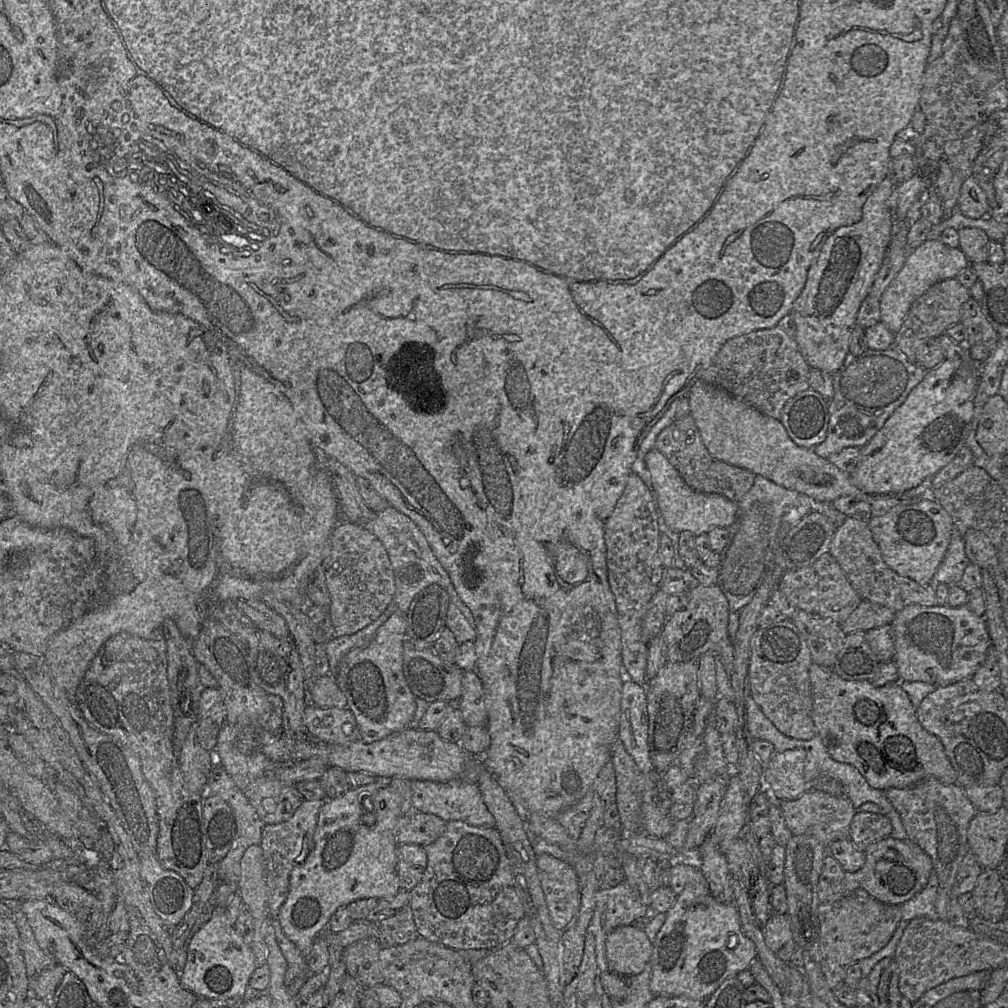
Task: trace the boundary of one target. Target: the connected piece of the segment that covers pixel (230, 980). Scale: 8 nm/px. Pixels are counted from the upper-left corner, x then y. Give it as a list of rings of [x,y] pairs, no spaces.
[[[216,905],[207,922],[193,935],[187,948],[187,958],[179,981],[198,998],[243,998],[249,979],[256,968],[251,946],[230,925],[226,907]]]

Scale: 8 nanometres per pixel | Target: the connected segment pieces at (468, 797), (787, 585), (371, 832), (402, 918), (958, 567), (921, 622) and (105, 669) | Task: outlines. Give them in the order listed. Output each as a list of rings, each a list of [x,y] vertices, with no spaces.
[[[457,778],[449,782],[433,782],[427,780],[410,780],[411,802],[413,809],[422,813],[434,814],[448,821],[459,820],[469,825],[491,828],[495,826],[495,818],[487,809],[478,786]]]
[[[829,552],[807,567],[785,571],[778,587],[788,601],[799,610],[833,620],[838,624],[844,622],[862,602],[840,565]]]
[[[380,777],[366,785],[358,786],[356,788],[350,788],[346,793],[333,799],[327,799],[325,804],[322,806],[318,819],[317,825],[313,835],[313,847],[309,852],[305,861],[296,866],[290,873],[289,876],[289,892],[288,896],[281,906],[276,920],[279,921],[283,932],[291,940],[300,952],[306,957],[309,953],[314,940],[327,928],[327,924],[331,916],[340,907],[346,907],[349,903],[365,898],[377,898],[383,899],[385,897],[394,897],[400,891],[400,881],[396,873],[397,864],[397,846],[398,843],[395,838],[395,827],[397,820],[404,814],[401,813],[401,796],[390,786],[390,777]]]
[[[409,906],[398,909],[394,915],[379,922],[383,934],[383,947],[404,944],[418,937],[413,914]]]
[[[952,531],[947,551],[932,578],[932,584],[958,585],[969,564],[962,536]]]
[[[911,604],[895,613],[891,629],[895,646],[894,662],[900,681],[945,687],[972,679],[990,646],[984,617],[976,616],[967,604],[960,607]]]
[[[163,629],[161,637],[152,639],[141,638],[129,633],[119,633],[109,638],[91,661],[76,689],[72,702],[93,728],[120,741],[139,758],[143,776],[153,789],[156,799],[159,819],[156,857],[165,869],[180,875],[195,891],[209,864],[204,837],[203,799],[201,794],[188,787],[174,752],[175,718],[171,707],[167,677],[167,644],[164,638]]]

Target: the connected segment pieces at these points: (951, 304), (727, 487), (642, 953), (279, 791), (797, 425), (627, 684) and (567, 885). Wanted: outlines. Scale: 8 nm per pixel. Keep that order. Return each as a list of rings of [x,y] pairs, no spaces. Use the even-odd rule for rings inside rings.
[[[956,278],[935,283],[913,302],[900,330],[895,333],[894,346],[905,353],[911,362],[915,363],[916,349],[919,344],[931,337],[944,334],[946,329],[959,323],[961,308],[970,298],[969,289]]]
[[[688,415],[674,420],[658,435],[655,449],[662,453],[678,471],[684,482],[693,490],[705,494],[718,494],[738,502],[752,487],[756,475],[710,455],[702,442],[694,419]]]
[[[620,926],[605,940],[608,970],[620,976],[637,975],[651,961],[653,942],[642,929]]]
[[[223,724],[213,754],[216,764],[220,764],[233,778],[256,809],[261,821],[263,820],[265,824],[278,824],[287,821],[301,805],[304,800],[303,796],[296,789],[295,783],[283,783],[274,777],[265,777],[267,770],[270,770],[277,762],[283,761],[272,761],[260,751],[242,753],[238,750],[235,745],[238,730],[239,728],[233,724]]]
[[[811,388],[786,402],[779,421],[796,445],[813,449],[825,440],[829,422],[828,403],[829,400]]]
[[[626,678],[622,689],[618,739],[642,773],[654,770],[648,746],[648,725],[646,685]]]
[[[549,854],[536,856],[541,886],[551,921],[564,931],[578,913],[580,890],[575,869]]]

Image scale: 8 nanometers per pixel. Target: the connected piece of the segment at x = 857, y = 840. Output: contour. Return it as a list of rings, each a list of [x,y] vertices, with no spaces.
[[[872,812],[856,813],[853,817],[848,839],[861,851],[868,846],[890,836],[892,825],[890,820]]]

